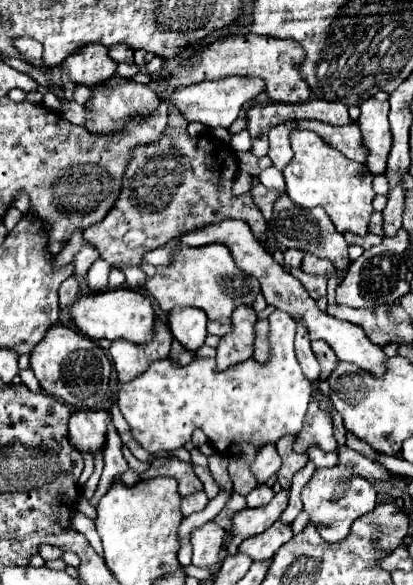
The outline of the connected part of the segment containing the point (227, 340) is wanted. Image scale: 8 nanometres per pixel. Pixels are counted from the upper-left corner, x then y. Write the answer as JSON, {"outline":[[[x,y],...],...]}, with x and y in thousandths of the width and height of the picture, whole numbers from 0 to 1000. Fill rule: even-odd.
{"outline":[[[581,523],[562,537],[562,554],[567,568],[533,578],[523,605],[523,632],[547,632],[576,619],[591,619],[615,602],[620,533],[600,523]]]}

